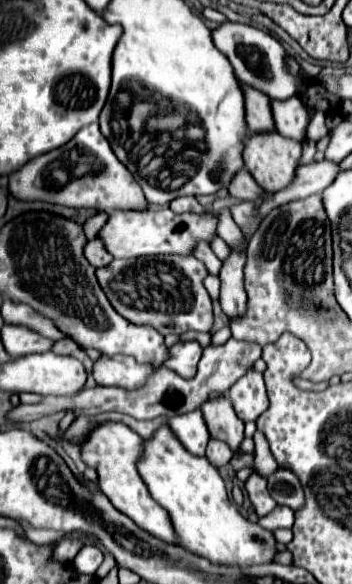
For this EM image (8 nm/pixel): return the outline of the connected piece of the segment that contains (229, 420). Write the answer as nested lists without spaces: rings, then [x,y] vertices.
[[[217,396],[213,400],[207,400],[201,406],[201,412],[211,438],[225,440],[235,452],[239,442],[243,440],[243,420],[239,420],[239,416],[235,414],[231,400],[227,396]]]

